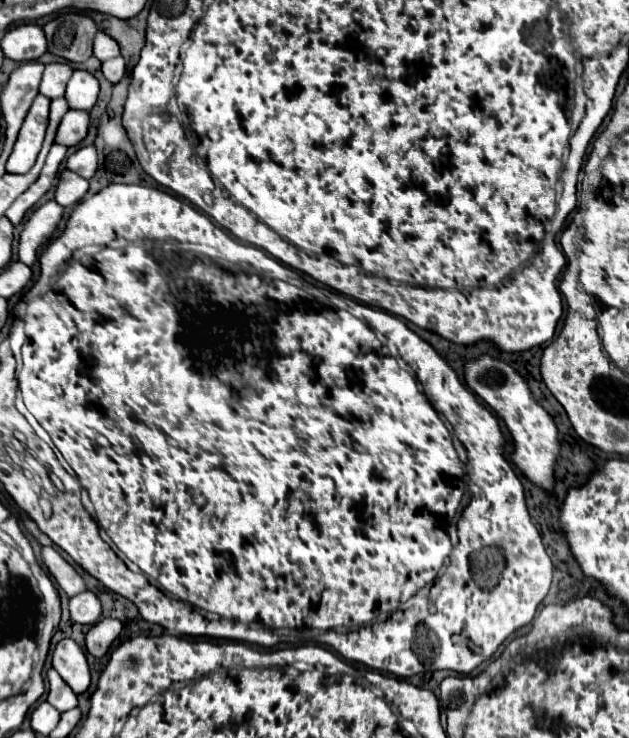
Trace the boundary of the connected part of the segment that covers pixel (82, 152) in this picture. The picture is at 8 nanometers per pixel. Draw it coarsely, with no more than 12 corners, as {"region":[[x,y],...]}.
{"region":[[95,146],[79,148],[65,166],[85,180],[97,170]]}

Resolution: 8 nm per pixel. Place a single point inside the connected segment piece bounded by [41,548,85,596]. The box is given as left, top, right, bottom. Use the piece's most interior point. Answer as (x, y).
(64, 574)

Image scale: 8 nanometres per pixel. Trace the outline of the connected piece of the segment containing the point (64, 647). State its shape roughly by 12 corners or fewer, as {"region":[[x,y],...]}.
{"region":[[57,642],[51,664],[75,694],[89,688],[89,664],[77,642]]}

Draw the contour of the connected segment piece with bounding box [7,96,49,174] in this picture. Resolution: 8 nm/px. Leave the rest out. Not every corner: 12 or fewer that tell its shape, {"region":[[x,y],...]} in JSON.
{"region":[[37,96],[21,126],[7,172],[33,168],[43,144],[49,100]]}

